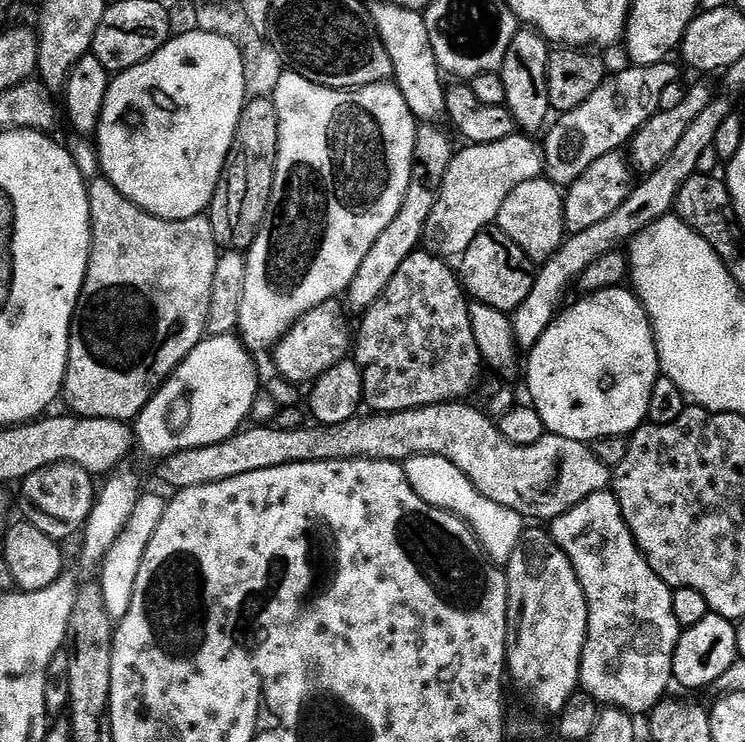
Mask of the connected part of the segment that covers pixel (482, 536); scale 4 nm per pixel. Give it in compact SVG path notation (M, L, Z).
M431 455L414 456L407 461L406 471L416 485L416 493L428 504L445 508L463 520L476 533L477 541L488 559L497 566L507 565L526 527L526 521L519 516L519 511L484 497L458 466L448 464L444 469L436 468L436 464L437 457Z

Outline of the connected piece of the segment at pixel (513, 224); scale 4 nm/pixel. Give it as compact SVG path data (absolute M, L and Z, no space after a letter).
M525 178L521 184L515 185L507 193L498 219L499 231L512 243L517 244L524 251L525 257L551 258L556 255L566 237L565 203L565 193L553 181L547 178L541 180Z

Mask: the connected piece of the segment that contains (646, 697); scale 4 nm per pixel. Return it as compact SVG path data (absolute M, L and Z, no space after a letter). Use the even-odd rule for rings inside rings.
M611 489L588 495L586 499L571 505L567 511L565 516L557 518L550 533L574 561L589 608L589 627L581 653L579 689L582 688L581 693L596 701L597 705L619 708L634 718L648 716L667 697L666 692L674 682L674 655L684 628L675 611L673 591L642 552L637 556L620 556L620 548L632 548L634 552L638 546L624 520L619 497ZM628 615L632 615L639 636L631 642L628 640L632 636L631 632L623 627Z

